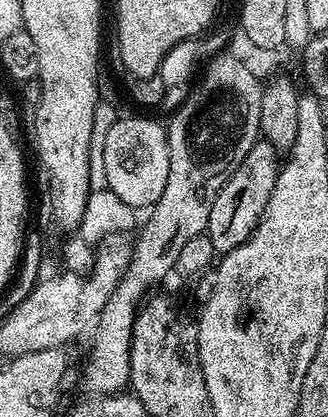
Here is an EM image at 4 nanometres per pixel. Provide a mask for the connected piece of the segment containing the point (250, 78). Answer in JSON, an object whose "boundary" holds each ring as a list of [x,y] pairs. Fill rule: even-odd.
{"boundary":[[[229,52],[215,55],[203,67],[204,75],[189,89],[184,103],[169,117],[166,122],[168,131],[168,147],[170,148],[170,176],[166,176],[166,188],[162,188],[162,196],[156,205],[151,207],[148,219],[143,219],[138,233],[132,242],[132,259],[114,292],[106,300],[106,306],[98,316],[96,329],[91,331],[92,351],[88,354],[88,363],[84,366],[85,391],[97,394],[118,394],[128,386],[130,372],[130,344],[132,343],[132,325],[136,313],[140,311],[151,286],[156,286],[169,273],[176,269],[178,255],[182,247],[193,236],[205,233],[210,220],[210,208],[226,180],[235,172],[246,152],[261,137],[260,109],[262,108],[262,92],[264,86],[256,79],[256,74],[240,58]]]}

